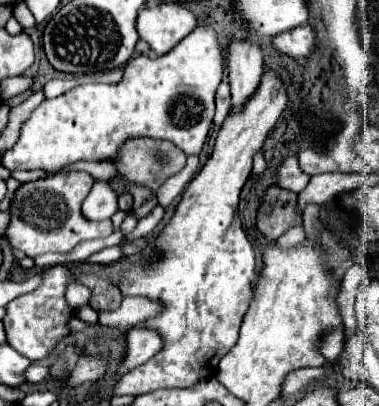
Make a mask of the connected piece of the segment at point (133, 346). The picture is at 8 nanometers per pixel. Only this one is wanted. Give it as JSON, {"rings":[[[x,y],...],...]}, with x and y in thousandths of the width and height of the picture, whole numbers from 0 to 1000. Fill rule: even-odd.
{"rings":[[[348,810],[338,820],[338,860],[332,860],[332,884],[317,904],[317,924],[385,894],[427,855],[433,855],[433,835],[422,830],[422,820],[401,810]]]}

